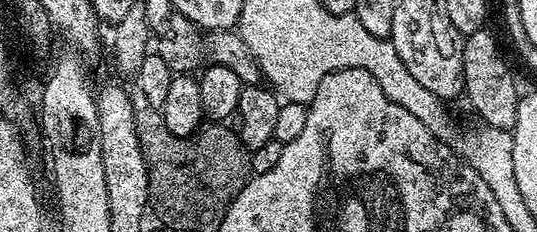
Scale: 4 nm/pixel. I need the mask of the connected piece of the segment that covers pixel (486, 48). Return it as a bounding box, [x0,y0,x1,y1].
[463,28,517,130]

